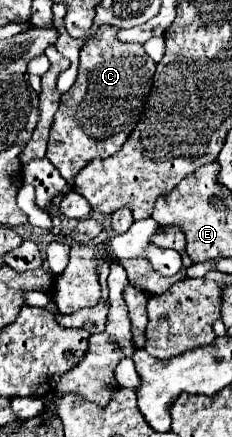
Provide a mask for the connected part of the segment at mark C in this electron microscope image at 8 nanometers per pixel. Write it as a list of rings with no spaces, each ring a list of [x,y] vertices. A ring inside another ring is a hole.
[[[102,26],[80,52],[80,70],[74,86],[62,94],[60,108],[48,138],[48,160],[74,186],[74,176],[94,158],[108,158],[122,148],[140,120],[156,64],[142,46],[116,42],[116,30]]]

